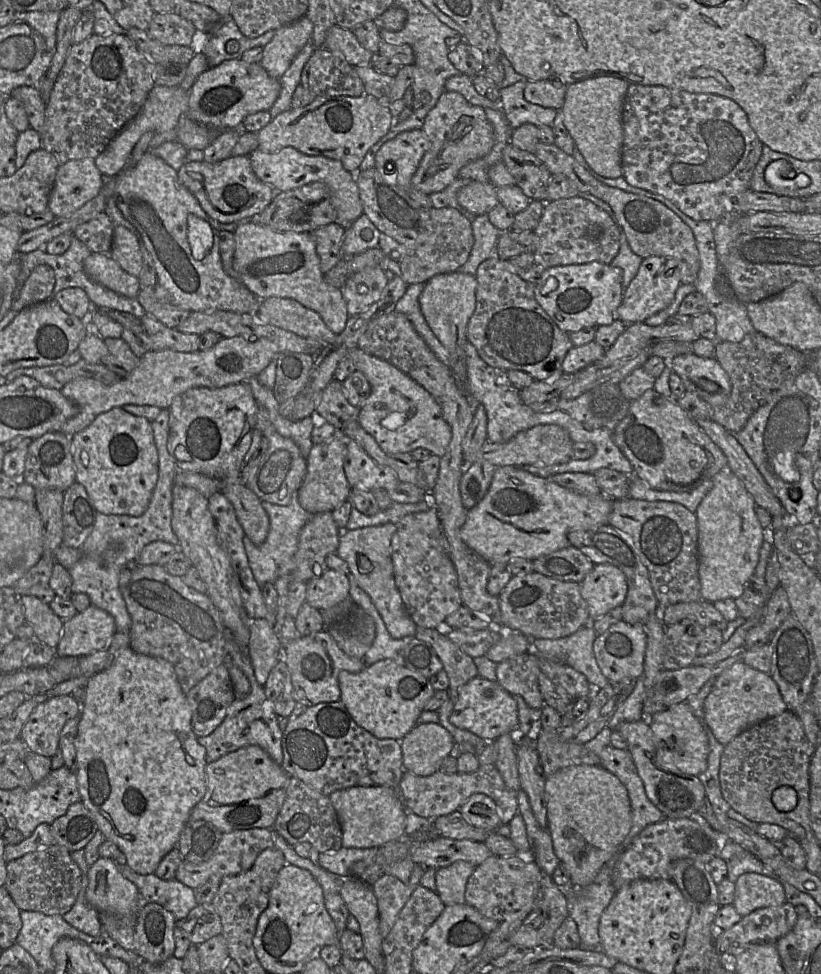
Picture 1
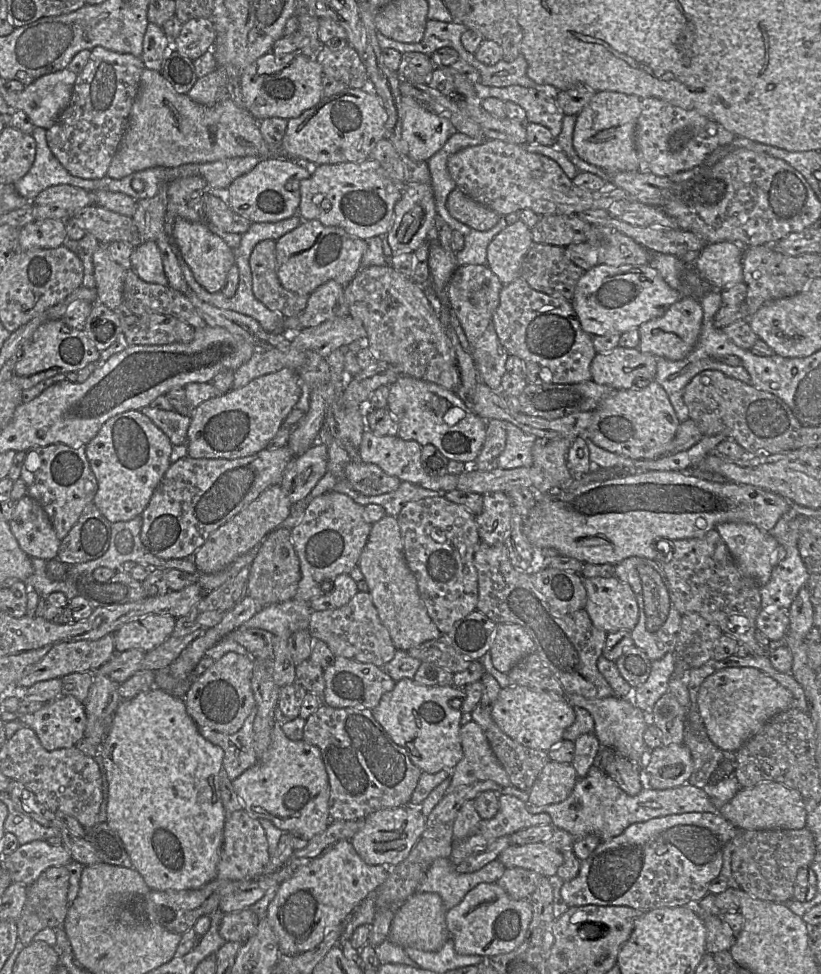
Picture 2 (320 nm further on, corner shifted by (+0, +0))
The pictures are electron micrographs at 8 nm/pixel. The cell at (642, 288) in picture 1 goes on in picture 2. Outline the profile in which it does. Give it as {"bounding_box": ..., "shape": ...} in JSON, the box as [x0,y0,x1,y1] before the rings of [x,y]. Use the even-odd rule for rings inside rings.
{"bounding_box":[638,265,709,361],"shape":[[[688,265],[681,272],[683,296],[672,304],[661,317],[642,324],[638,330],[640,335],[639,349],[643,353],[655,357],[663,357],[672,361],[686,358],[693,350],[701,332],[703,309],[700,298],[707,292],[709,284],[701,277],[693,265]]]}

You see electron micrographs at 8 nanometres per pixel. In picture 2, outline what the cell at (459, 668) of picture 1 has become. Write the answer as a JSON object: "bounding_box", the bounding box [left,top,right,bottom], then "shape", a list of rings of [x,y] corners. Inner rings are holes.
{"bounding_box":[471,672,551,792],"shape":[[[487,672],[482,676],[480,681],[483,684],[482,697],[475,709],[471,712],[472,721],[481,727],[494,755],[506,771],[511,784],[522,791],[530,792],[544,766],[551,761],[548,752],[535,750],[518,744],[498,727],[492,718],[491,712],[501,691],[501,686],[498,681]]]}

